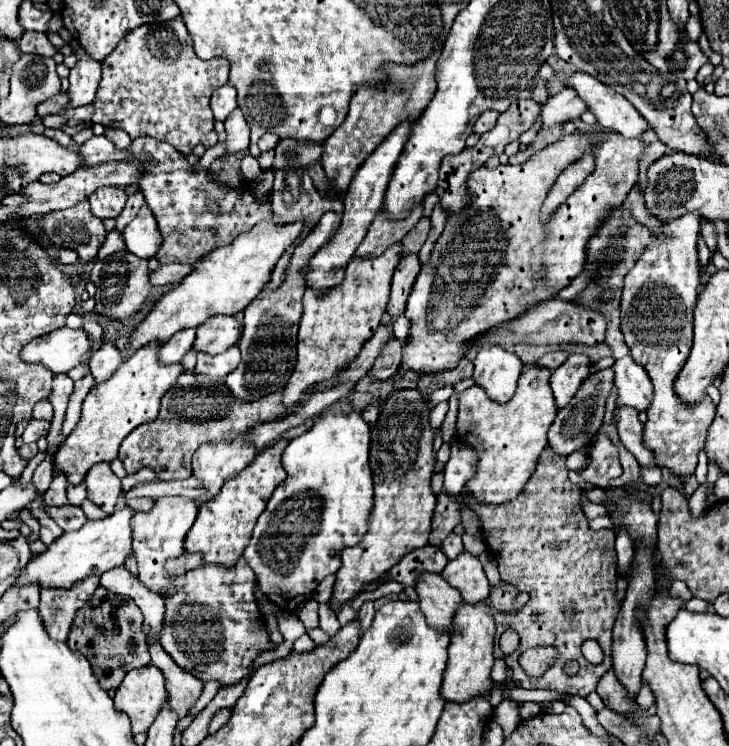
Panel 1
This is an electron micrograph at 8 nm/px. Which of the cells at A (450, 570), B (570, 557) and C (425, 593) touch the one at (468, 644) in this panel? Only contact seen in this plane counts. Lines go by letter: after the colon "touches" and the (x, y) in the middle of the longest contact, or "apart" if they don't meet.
A: touches (474, 602)
B: touches (493, 648)
C: touches (453, 616)

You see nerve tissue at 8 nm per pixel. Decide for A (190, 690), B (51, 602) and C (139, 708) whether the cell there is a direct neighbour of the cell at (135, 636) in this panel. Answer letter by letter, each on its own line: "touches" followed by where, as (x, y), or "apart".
A: touches (149, 652)
B: touches (78, 609)
C: touches (129, 671)

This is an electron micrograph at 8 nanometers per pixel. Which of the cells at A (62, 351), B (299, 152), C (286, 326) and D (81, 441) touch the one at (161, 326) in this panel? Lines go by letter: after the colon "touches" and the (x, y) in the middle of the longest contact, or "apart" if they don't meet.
A: apart
B: touches (292, 220)
C: touches (253, 297)
D: touches (142, 346)

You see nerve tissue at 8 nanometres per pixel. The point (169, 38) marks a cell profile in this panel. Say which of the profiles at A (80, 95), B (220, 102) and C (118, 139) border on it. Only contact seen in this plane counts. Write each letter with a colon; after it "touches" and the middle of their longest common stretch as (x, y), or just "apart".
A: touches (94, 94)
B: touches (210, 100)
C: touches (121, 130)

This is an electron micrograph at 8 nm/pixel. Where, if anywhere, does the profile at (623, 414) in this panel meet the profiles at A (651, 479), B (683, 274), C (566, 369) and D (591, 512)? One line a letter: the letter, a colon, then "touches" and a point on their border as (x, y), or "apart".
A: touches (649, 467)
B: touches (648, 447)
C: apart
D: apart

